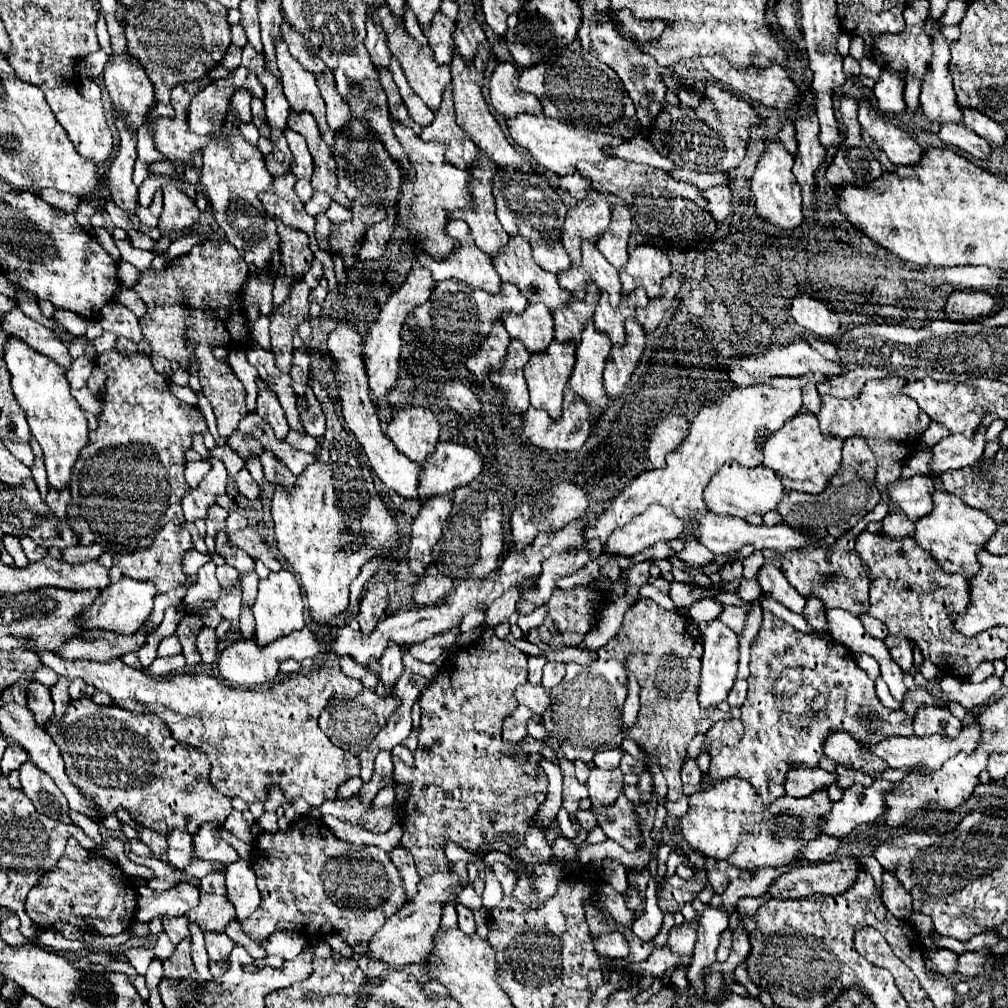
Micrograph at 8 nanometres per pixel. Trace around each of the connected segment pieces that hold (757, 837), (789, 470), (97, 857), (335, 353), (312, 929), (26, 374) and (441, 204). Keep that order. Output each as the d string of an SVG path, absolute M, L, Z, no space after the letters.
M731 777L689 797L689 811L681 817L681 833L697 853L723 859L739 869L783 867L783 863L795 859L801 847L819 837L815 819L827 815L831 805L827 791L815 791L815 795L799 799L785 795L767 805L745 779Z
M801 411L795 415L795 419L789 419L763 443L763 465L779 473L785 489L821 493L831 481L831 475L839 471L841 451L843 439L827 439L827 435L823 435L819 429L817 417L809 411Z
M69 839L65 855L57 861L57 867L47 871L29 891L25 909L33 923L43 929L53 927L55 921L69 921L103 935L119 935L131 927L135 919L135 903L137 887L115 861L109 861L99 851L83 849L75 839Z
M341 323L331 335L329 335L329 353L333 357L333 369L339 379L339 399L343 403L343 417L347 427L355 433L357 441L361 443L369 465L373 467L375 475L395 493L399 493L403 499L419 499L419 475L423 469L409 461L403 453L395 451L395 445L387 439L387 435L381 431L379 417L377 417L377 407L373 405L369 397L369 387L367 387L367 371L361 355L361 333L357 331L355 325L351 323Z
M301 817L291 823L289 831L259 837L253 845L251 865L261 891L261 905L249 919L241 921L241 927L253 941L265 941L279 929L295 929L305 937L339 933L353 946L370 941L378 928L407 903L399 871L383 849L339 841L315 817Z
M11 337L5 345L5 363L11 371L11 387L15 399L25 411L31 433L43 449L49 487L63 489L69 485L71 469L79 459L79 451L89 443L87 419L81 413L79 403L71 397L65 373L49 357L37 353L23 341Z
M391 119L391 125L393 125L395 137L403 145L403 149L409 153L409 165L413 169L413 175L409 175L407 169L395 161L395 165L399 167L403 175L401 199L399 199L399 225L409 235L407 239L403 239L403 245L411 257L415 251L411 247L417 247L419 251L431 255L431 259L443 261L447 259L447 255L451 255L451 251L455 251L455 239L451 239L445 231L449 221L449 211L473 207L471 173L447 163L443 157L445 151L441 143L425 143L419 135L413 133L413 129L401 123L395 123L395 119Z

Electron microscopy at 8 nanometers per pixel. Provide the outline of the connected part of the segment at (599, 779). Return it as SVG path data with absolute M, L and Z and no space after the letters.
M591 769L589 773L589 797L593 801L593 807L611 807L611 803L615 803L617 795L623 789L623 773L621 769Z

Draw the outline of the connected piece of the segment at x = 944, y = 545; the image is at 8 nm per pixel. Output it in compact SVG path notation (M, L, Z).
M935 490L933 501L933 511L915 523L915 541L927 549L945 571L973 579L979 573L977 553L985 549L985 543L991 539L991 535L995 535L997 525L985 511L969 507L959 497L946 491Z

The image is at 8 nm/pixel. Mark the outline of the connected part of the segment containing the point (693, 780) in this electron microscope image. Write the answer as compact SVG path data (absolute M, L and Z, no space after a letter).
M687 759L683 769L681 769L681 781L683 784L699 785L701 783L701 769L697 765L697 759Z

